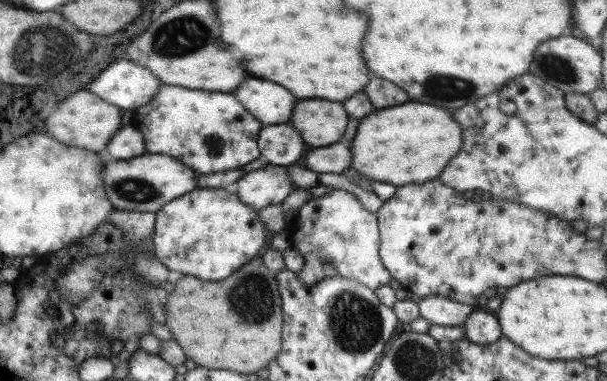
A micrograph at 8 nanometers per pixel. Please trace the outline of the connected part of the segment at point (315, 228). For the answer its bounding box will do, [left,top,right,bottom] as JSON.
[286,189,391,290]

